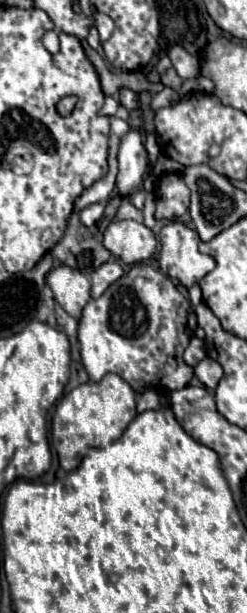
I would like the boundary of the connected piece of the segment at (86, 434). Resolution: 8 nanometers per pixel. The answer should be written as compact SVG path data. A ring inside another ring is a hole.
M106 374L100 382L80 384L68 392L56 404L56 412L52 416L52 444L58 452L60 466L66 472L78 468L90 448L104 448L110 442L118 440L134 416L136 394L118 374Z

